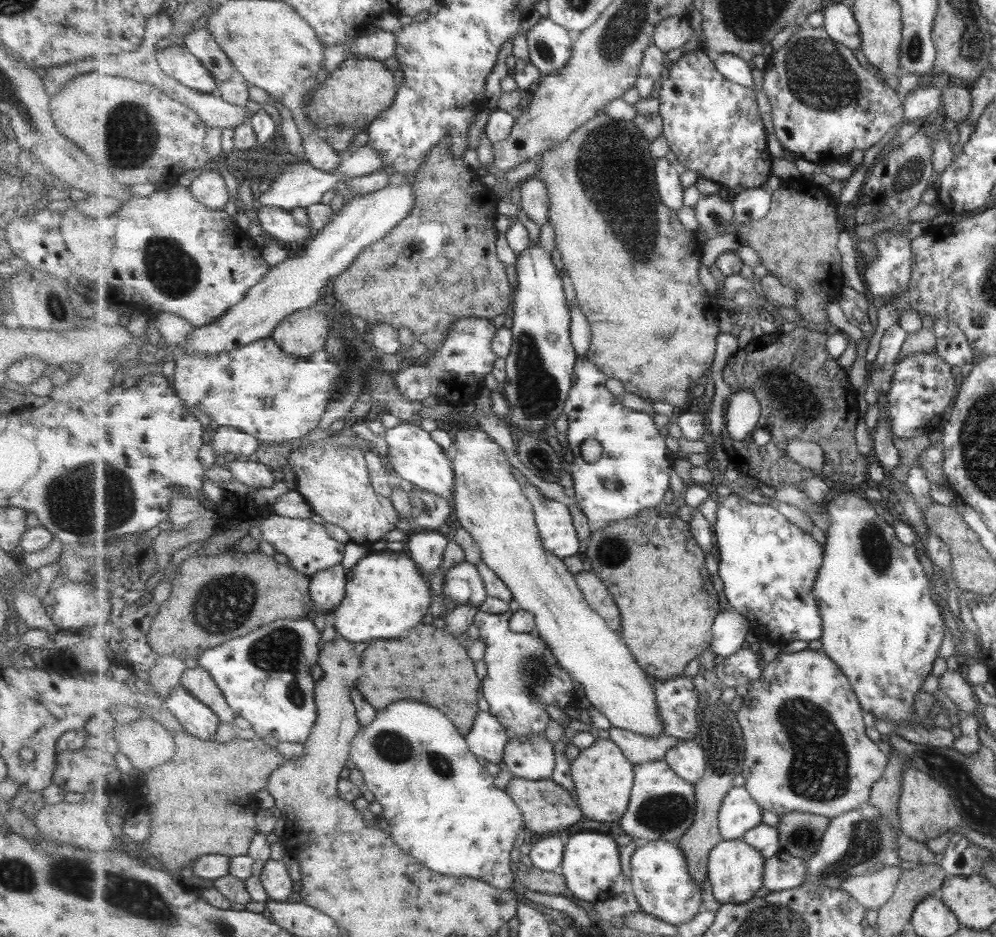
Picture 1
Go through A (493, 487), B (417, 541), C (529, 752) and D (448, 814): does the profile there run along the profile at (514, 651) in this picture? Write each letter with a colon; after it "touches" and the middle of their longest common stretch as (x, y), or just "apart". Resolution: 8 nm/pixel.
A: touches (554, 654)
B: apart
C: touches (528, 733)
D: apart

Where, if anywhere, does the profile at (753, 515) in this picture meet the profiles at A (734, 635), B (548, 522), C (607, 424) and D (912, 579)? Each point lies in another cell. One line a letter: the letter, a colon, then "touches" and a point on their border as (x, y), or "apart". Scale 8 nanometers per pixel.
A: touches (742, 615)
B: apart
C: apart
D: touches (816, 597)

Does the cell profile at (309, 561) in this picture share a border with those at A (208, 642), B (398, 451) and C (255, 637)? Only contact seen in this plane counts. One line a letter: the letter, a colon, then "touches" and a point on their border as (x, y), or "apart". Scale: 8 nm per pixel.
A: touches (298, 570)
B: apart
C: apart

